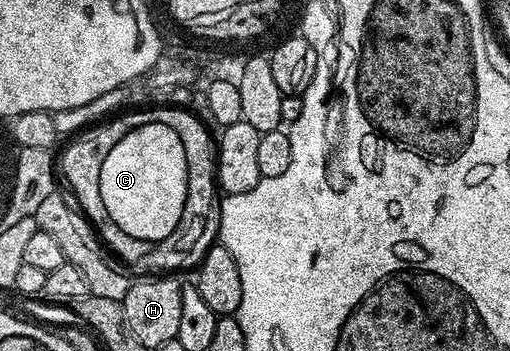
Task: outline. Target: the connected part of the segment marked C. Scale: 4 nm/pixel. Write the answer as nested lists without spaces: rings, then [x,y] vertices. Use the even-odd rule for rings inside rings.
[[[150,120],[144,122],[144,126],[136,125],[129,133],[119,136],[119,146],[111,150],[107,166],[102,166],[101,169],[103,191],[100,194],[109,216],[121,231],[154,244],[159,242],[159,234],[168,238],[181,220],[187,195],[187,161],[185,148],[181,148],[181,139],[178,138],[177,132],[173,132],[173,128]]]

